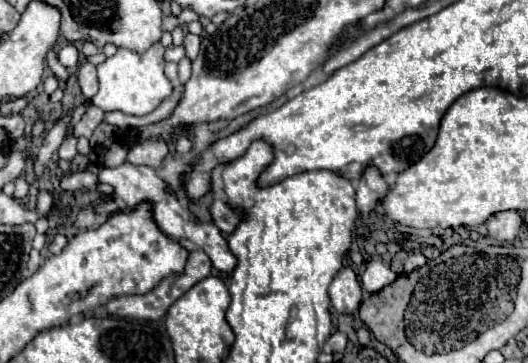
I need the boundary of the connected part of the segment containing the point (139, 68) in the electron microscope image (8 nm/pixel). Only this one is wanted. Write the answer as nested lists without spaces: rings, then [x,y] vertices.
[[[160,42],[152,44],[144,54],[130,52],[126,48],[118,48],[112,58],[106,58],[98,64],[98,80],[100,90],[92,98],[92,104],[102,108],[104,112],[120,110],[130,116],[146,116],[160,106],[164,98],[172,94],[172,82],[164,76],[164,46]]]

